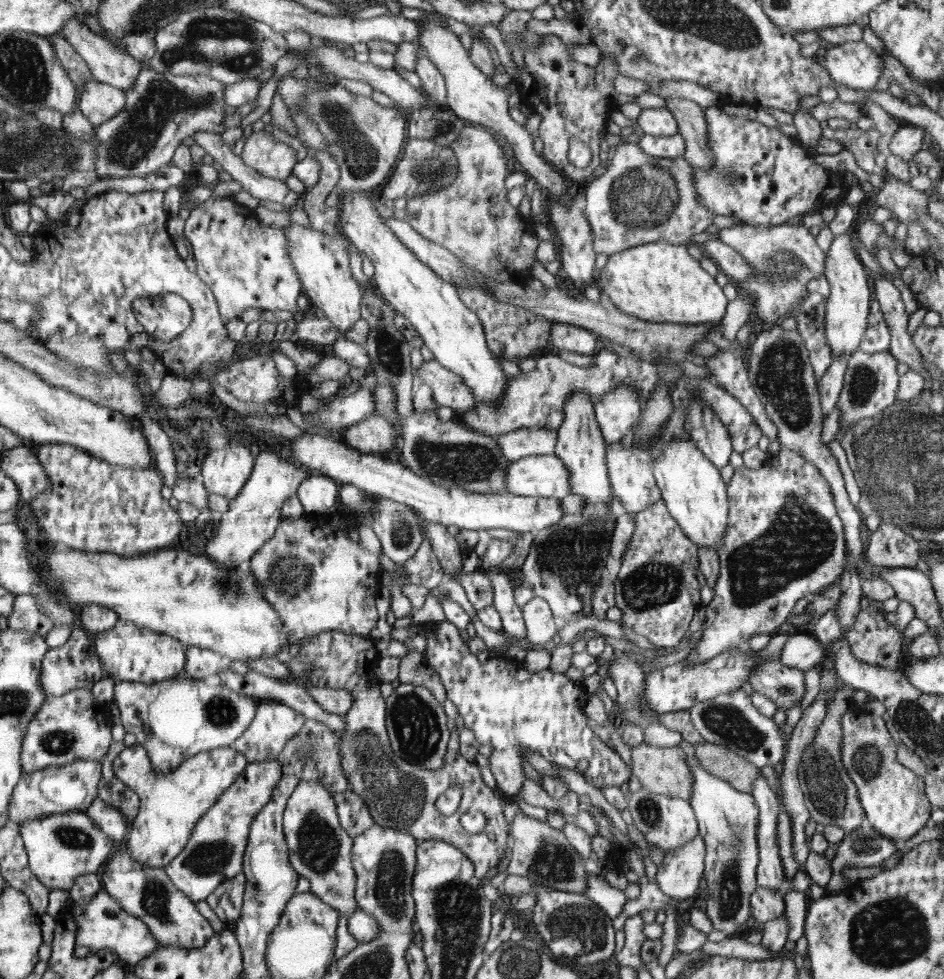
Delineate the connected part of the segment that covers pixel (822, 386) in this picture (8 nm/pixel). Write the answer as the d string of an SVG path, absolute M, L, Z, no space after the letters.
M832 356L832 364L826 368L824 376L820 376L820 379L817 381L824 417L828 416L828 412L837 406L842 387L844 387L846 367L846 356L844 358L842 356L840 358L834 358Z

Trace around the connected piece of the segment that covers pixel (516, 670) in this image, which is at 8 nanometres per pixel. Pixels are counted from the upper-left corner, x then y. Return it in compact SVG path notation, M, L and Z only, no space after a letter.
M448 619L434 621L434 627L422 626L422 631L426 638L425 660L430 672L440 677L447 698L456 705L465 727L474 732L476 742L480 745L490 744L494 748L488 758L489 767L502 793L515 796L522 787L526 778L523 769L523 763L526 763L524 760L526 750L539 752L556 768L564 767L577 771L576 764L580 760L588 760L588 767L581 774L588 784L598 789L604 786L620 787L630 778L630 772L626 764L620 760L620 756L612 752L588 726L588 720L582 714L582 708L586 704L586 694L576 686L576 680L569 679L566 674L552 672L549 668L538 673L530 673L517 661L500 656L489 658L490 664L484 664L478 660L478 656L468 652L468 646L466 641L460 638L458 627Z

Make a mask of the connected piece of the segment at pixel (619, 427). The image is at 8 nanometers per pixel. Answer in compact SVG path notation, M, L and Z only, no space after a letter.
M620 384L595 401L595 418L607 445L622 442L642 416L640 392L634 386Z

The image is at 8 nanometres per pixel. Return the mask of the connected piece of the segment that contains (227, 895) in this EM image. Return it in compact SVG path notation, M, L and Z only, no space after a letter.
M242 872L234 878L224 881L206 899L206 902L216 915L218 915L218 918L227 924L227 928L233 928L234 924L240 919L245 884L246 877Z

